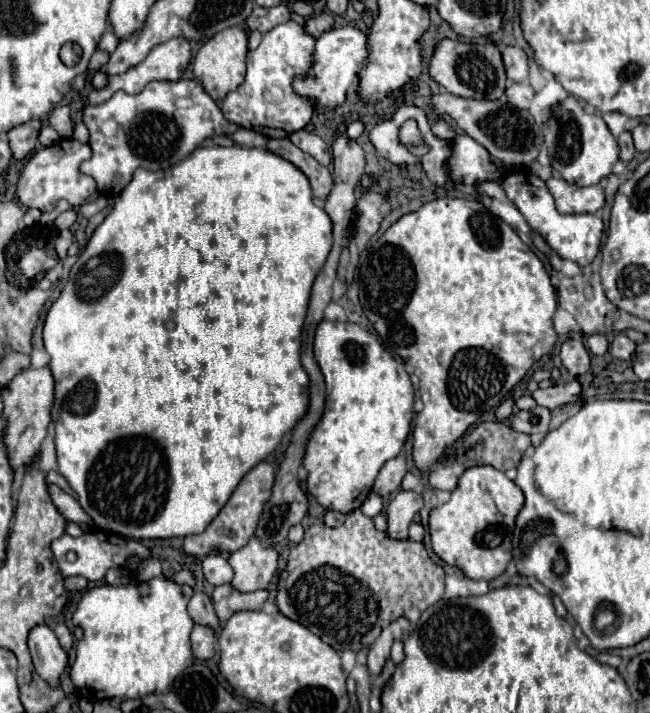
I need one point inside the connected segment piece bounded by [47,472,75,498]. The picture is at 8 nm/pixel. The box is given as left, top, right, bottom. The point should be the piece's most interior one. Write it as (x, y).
(55, 478)

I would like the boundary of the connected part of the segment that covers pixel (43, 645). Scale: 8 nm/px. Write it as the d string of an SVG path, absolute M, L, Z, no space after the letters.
M35 626L29 632L29 650L37 674L51 686L59 688L65 668L69 666L69 654L61 648L51 626Z

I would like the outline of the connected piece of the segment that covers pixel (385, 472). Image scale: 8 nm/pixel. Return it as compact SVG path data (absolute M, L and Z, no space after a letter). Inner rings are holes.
M399 454L397 458L389 460L381 468L381 472L379 472L379 476L377 476L375 484L373 484L373 492L383 496L383 498L397 492L405 474L407 474L407 462L405 462L405 456Z

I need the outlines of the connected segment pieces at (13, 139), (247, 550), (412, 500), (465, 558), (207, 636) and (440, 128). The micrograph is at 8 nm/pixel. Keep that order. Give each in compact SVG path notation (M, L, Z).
M29 120L25 124L19 124L17 128L11 128L7 132L9 148L17 160L25 158L29 152L33 152L39 136L39 120Z
M253 536L247 546L243 546L237 552L231 552L229 556L229 564L235 570L231 586L239 592L253 592L267 588L277 570L277 558L279 554L275 548L261 544L261 540Z
M397 492L387 506L387 530L385 534L393 540L405 540L409 524L423 508L423 498L417 492Z
M493 466L469 468L459 486L451 492L451 500L431 512L429 532L433 552L449 566L461 568L473 580L493 580L501 576L513 558L513 528L525 496L501 470Z
M195 624L191 632L191 650L199 660L209 660L215 654L215 642L217 642L217 636L213 628Z
M437 118L435 122L433 122L433 134L437 136L437 138L441 138L441 140L453 140L455 138L455 132L449 128L449 124L445 122L445 120L441 120L441 118Z

